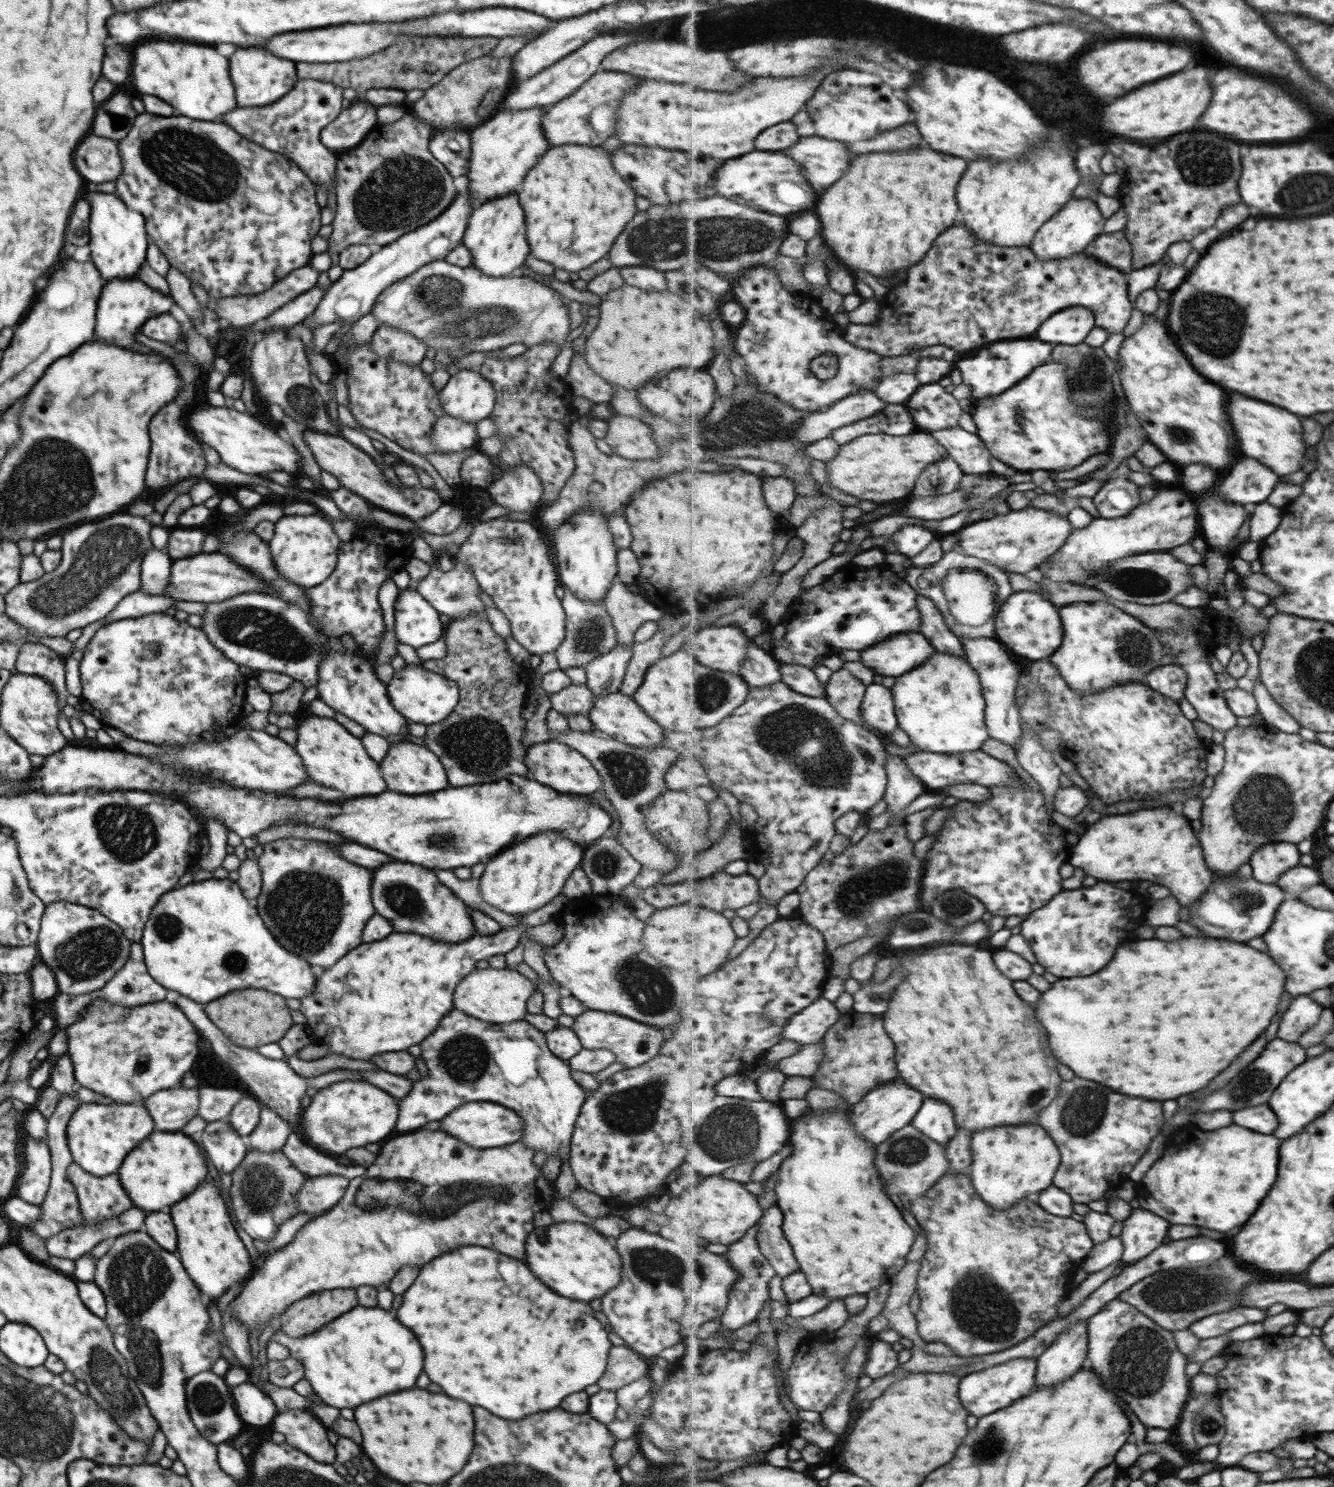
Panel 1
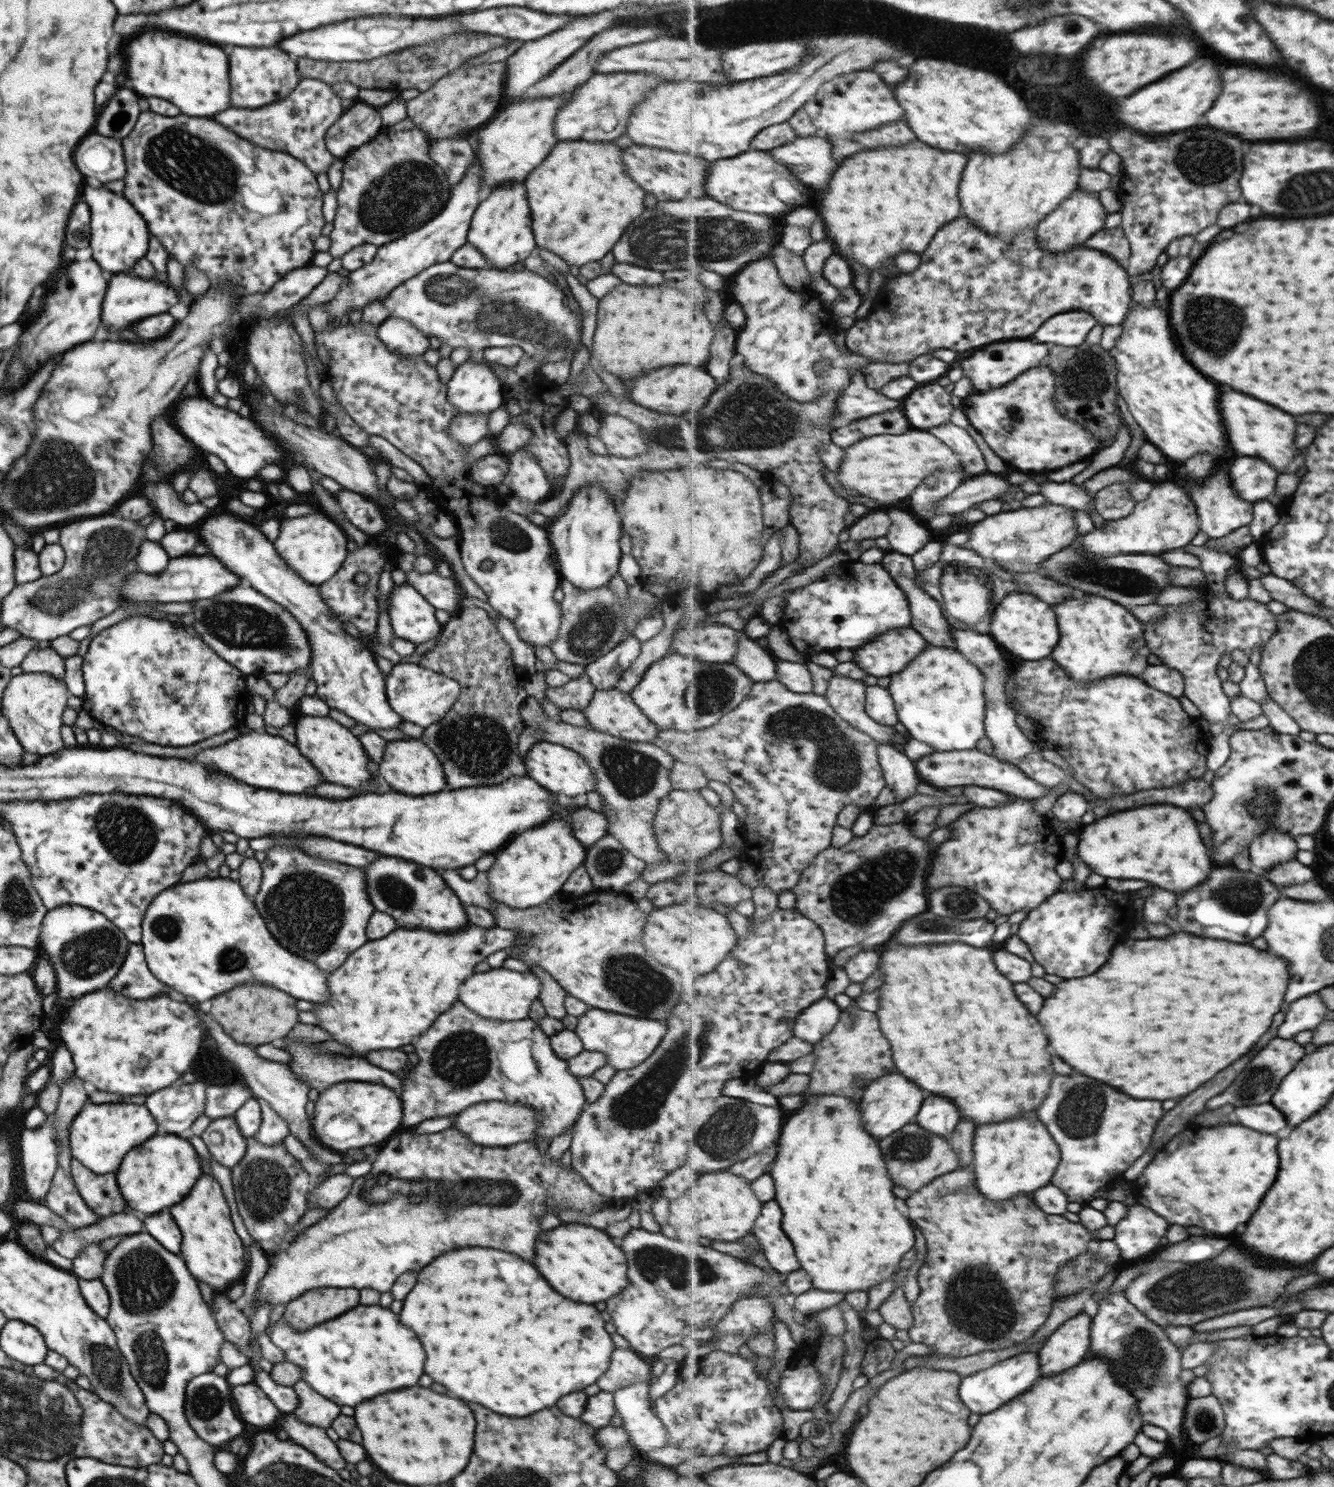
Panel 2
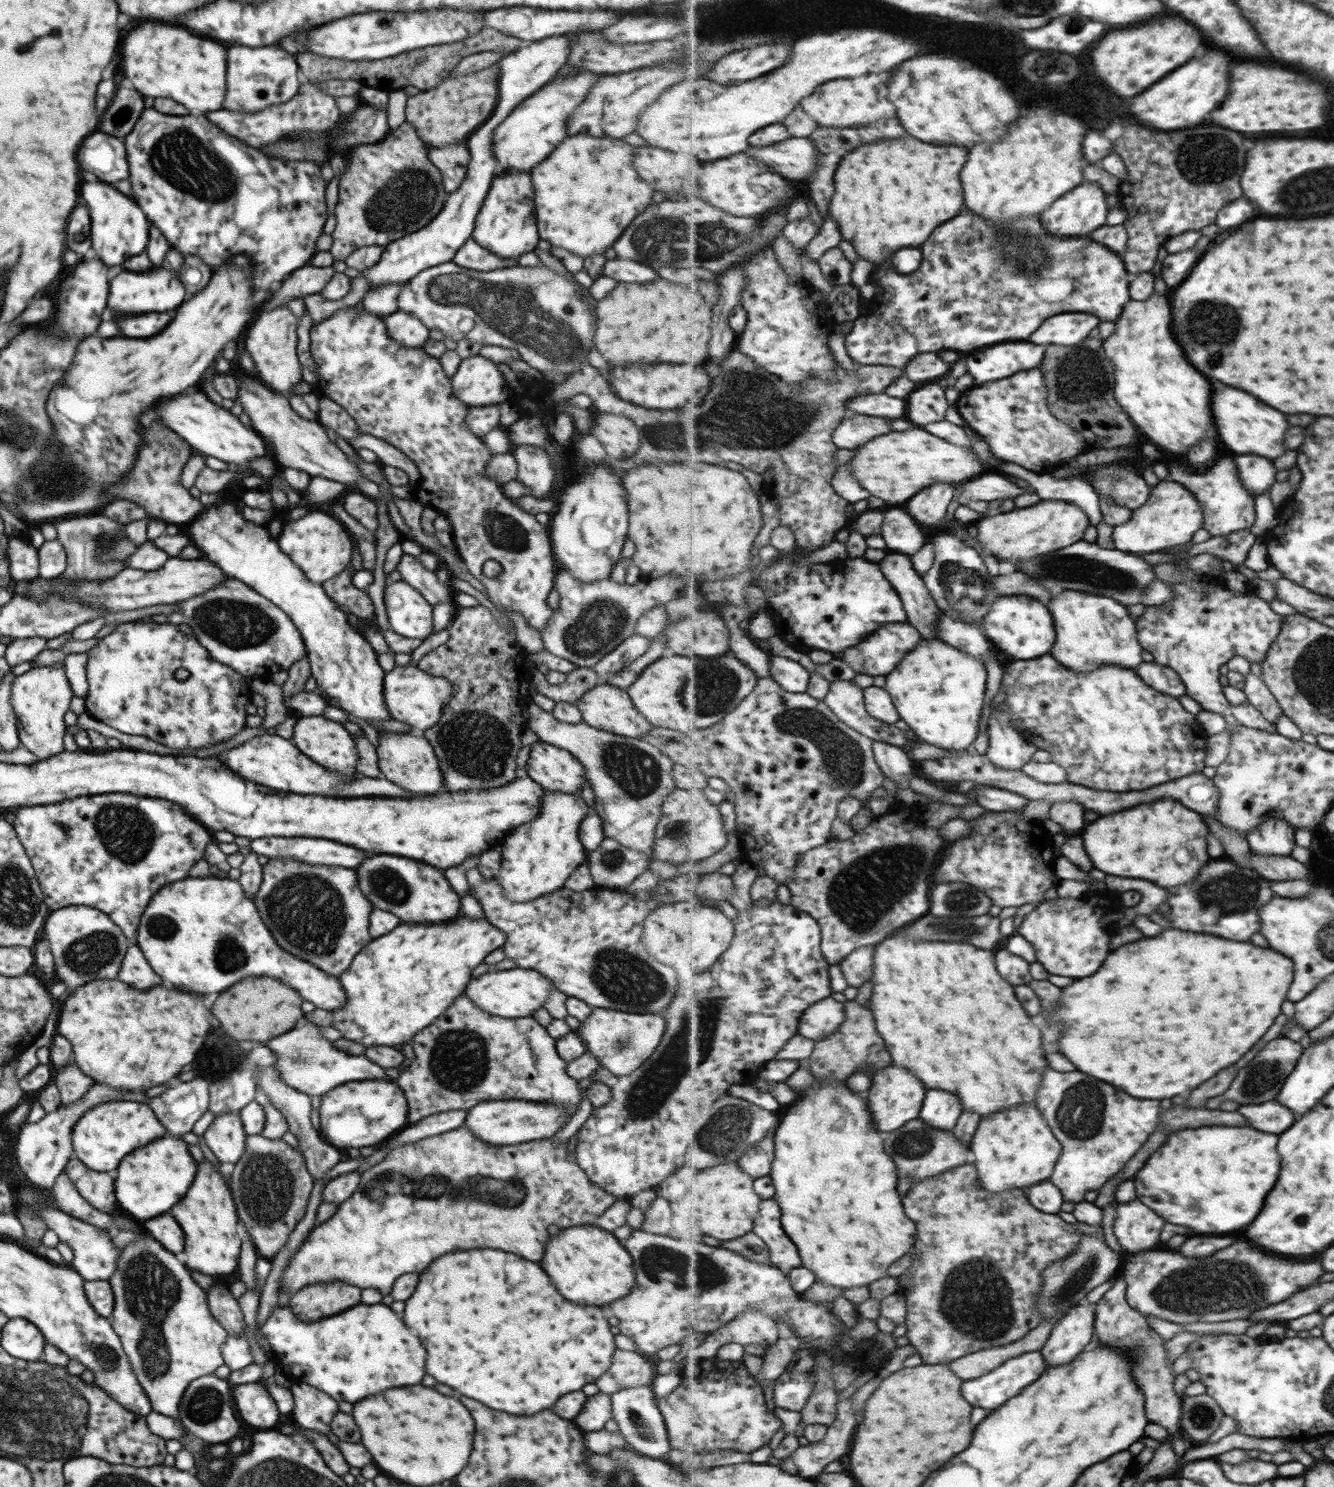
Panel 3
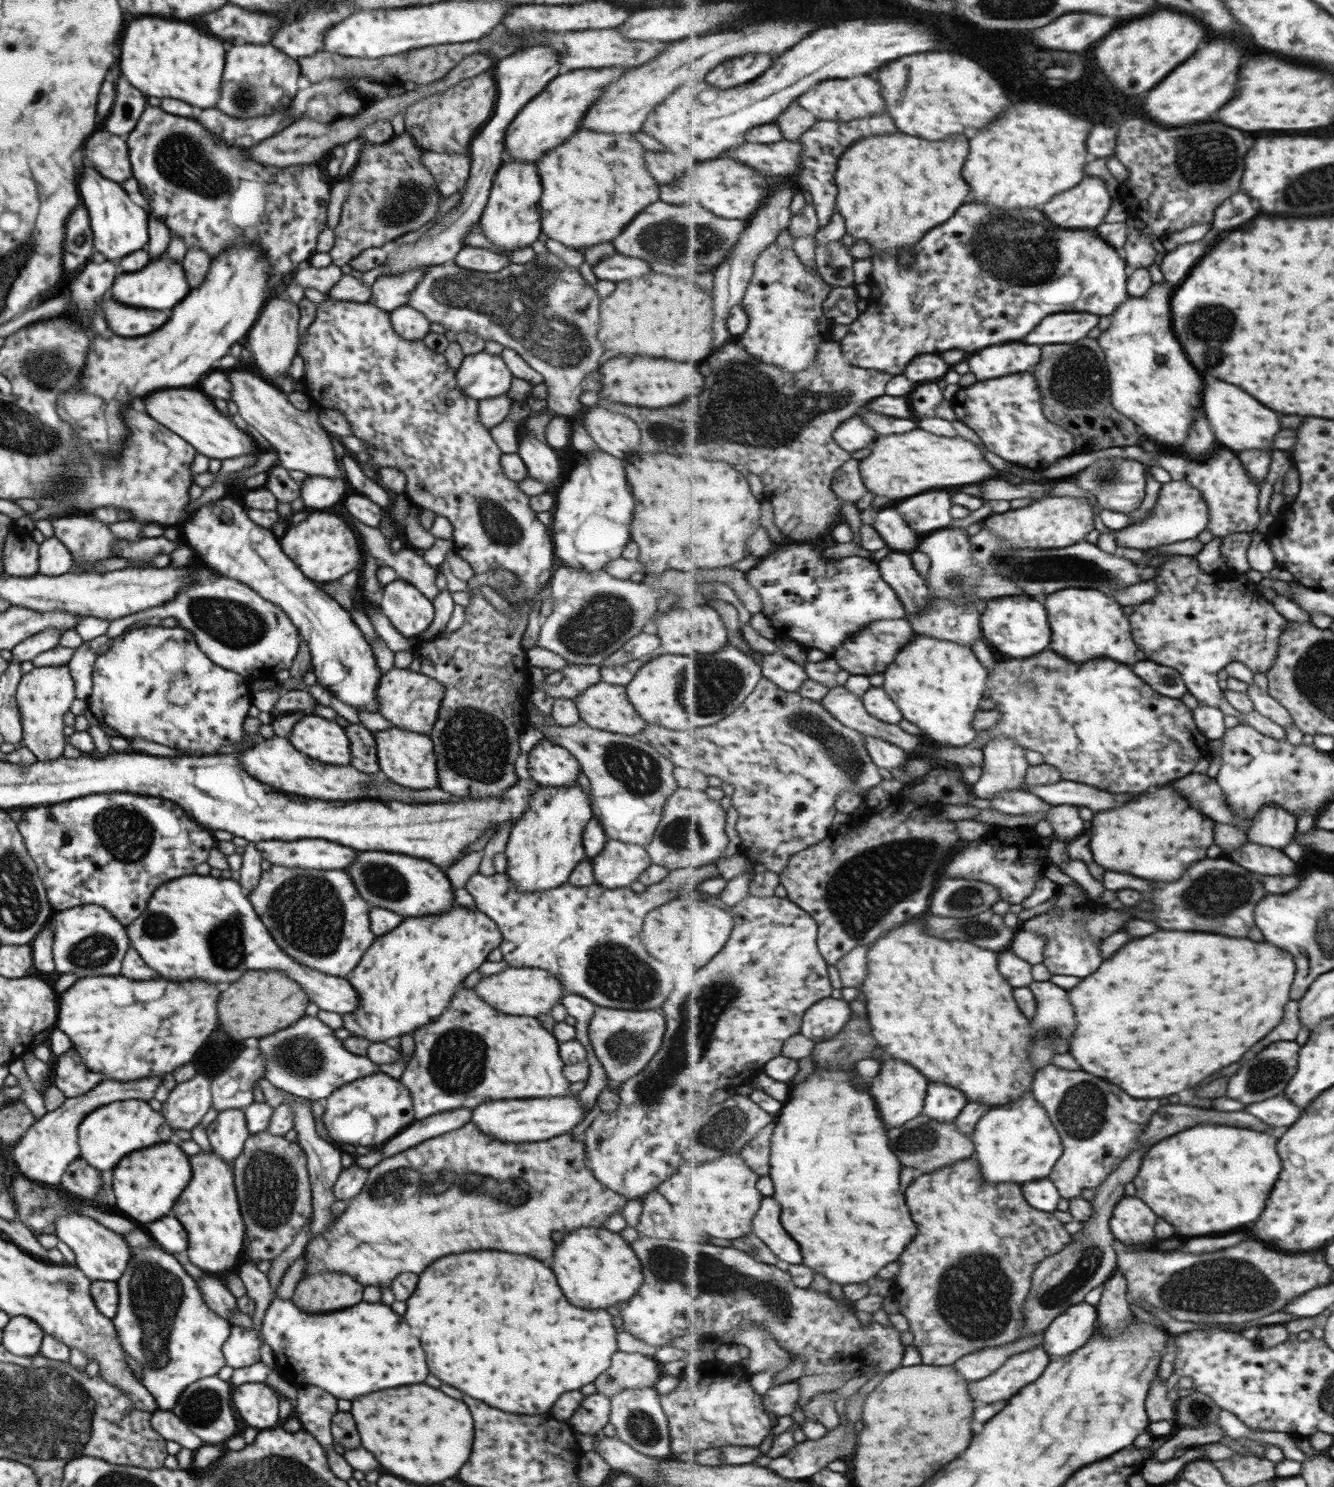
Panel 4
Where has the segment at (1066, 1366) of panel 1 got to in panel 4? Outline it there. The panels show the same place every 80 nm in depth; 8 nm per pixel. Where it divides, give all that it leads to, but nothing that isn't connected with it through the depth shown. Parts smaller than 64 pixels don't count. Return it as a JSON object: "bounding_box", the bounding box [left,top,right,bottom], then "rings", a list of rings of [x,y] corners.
{"bounding_box":[1044,1301,1099,1359],"rings":[[[1083,1301],[1060,1314],[1044,1332],[1044,1348],[1051,1359],[1079,1350],[1099,1328],[1098,1308]]]}

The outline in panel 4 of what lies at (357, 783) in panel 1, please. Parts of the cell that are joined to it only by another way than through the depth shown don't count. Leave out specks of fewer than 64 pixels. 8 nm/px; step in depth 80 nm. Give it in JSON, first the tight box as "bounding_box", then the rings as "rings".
{"bounding_box":[289,715,349,764],"rings":[[[305,715],[295,722],[289,738],[295,750],[325,764],[349,764],[349,741],[344,728],[319,716]]]}

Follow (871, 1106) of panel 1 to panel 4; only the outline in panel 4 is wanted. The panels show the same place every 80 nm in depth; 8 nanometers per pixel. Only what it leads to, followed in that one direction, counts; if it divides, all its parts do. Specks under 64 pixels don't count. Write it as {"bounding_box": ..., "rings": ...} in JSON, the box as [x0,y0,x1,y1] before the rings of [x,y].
{"bounding_box":[870,1060,930,1130],"rings":[[[885,1060],[880,1063],[883,1064],[881,1070],[871,1079],[873,1080],[873,1084],[870,1084],[871,1092],[875,1092],[872,1095],[876,1101],[879,1100],[879,1110],[889,1130],[901,1128],[905,1123],[923,1114],[928,1095],[927,1084],[930,1082],[915,1066],[903,1060]]]}

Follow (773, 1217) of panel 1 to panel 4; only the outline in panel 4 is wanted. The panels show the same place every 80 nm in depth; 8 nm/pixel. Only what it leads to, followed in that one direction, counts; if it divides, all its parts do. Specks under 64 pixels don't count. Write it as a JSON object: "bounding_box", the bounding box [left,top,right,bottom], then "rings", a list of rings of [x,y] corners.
{"bounding_box":[755,1197,801,1264],"rings":[[[765,1197],[759,1216],[755,1216],[755,1234],[779,1258],[779,1262],[801,1264],[801,1246],[787,1234],[781,1224],[781,1204],[773,1197]]]}

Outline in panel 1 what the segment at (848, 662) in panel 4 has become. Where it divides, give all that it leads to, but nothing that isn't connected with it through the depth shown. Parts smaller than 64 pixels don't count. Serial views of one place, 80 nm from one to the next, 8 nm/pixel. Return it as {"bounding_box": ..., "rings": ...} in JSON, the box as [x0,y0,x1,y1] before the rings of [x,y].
{"bounding_box":[860,632,936,677],"rings":[[[907,632],[890,638],[861,653],[860,662],[882,677],[903,676],[925,662],[936,650],[922,632]]]}

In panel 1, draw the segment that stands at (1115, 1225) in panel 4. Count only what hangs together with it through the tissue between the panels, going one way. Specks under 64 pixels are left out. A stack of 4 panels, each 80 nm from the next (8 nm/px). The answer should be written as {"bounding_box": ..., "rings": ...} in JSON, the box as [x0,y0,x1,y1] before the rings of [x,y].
{"bounding_box":[1119,1207,1171,1265],"rings":[[[1141,1207],[1132,1210],[1122,1224],[1119,1236],[1124,1244],[1122,1262],[1125,1265],[1140,1262],[1150,1252],[1157,1250],[1162,1245],[1161,1240],[1169,1235],[1171,1226],[1165,1218],[1159,1218],[1157,1214]]]}

